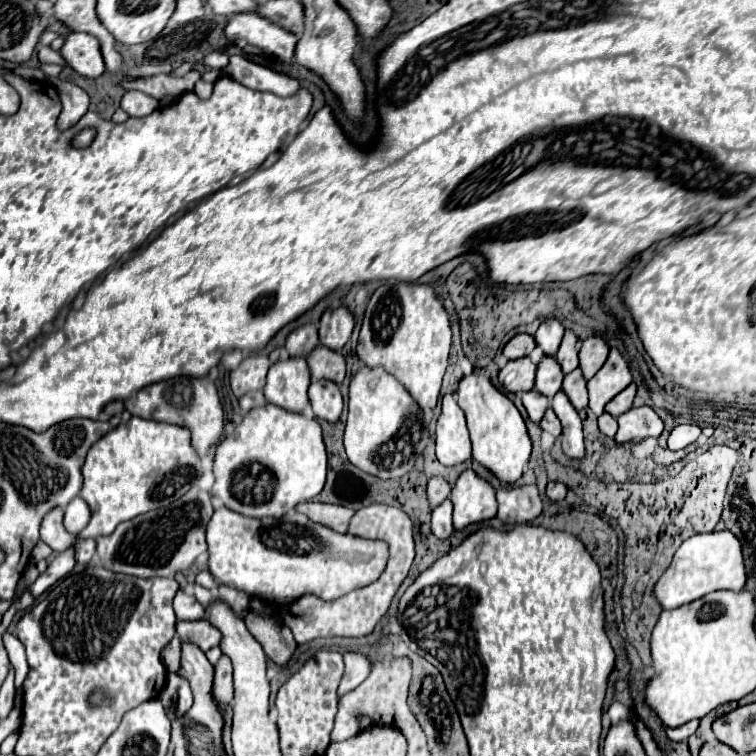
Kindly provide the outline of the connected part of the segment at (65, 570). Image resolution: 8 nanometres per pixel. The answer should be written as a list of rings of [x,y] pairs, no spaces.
[[[68,549],[68,551],[64,551],[64,553],[58,553],[56,555],[56,559],[48,565],[48,569],[44,571],[44,573],[40,573],[40,577],[30,585],[30,593],[32,593],[32,597],[34,599],[38,599],[48,587],[52,587],[58,579],[62,579],[62,577],[66,577],[70,571],[72,571],[72,567],[74,567],[74,553]]]

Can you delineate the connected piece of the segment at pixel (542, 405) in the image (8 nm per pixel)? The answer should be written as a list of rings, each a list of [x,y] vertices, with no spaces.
[[[528,391],[522,395],[522,403],[524,403],[530,419],[540,423],[540,419],[544,417],[544,413],[548,409],[548,397],[542,397],[538,391]]]

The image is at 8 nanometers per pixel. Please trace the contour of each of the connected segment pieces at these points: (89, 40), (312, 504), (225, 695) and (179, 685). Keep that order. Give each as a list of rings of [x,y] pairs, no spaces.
[[[70,33],[60,53],[66,63],[84,77],[100,77],[106,71],[100,43],[90,33]]]
[[[306,501],[296,507],[300,513],[306,513],[312,521],[322,523],[334,531],[344,533],[348,529],[348,521],[354,515],[352,509],[342,507],[342,505],[326,505],[326,503],[316,503],[316,501]]]
[[[226,655],[220,657],[216,665],[216,675],[214,675],[214,699],[218,703],[230,703],[234,697],[234,687],[232,687],[232,663]]]
[[[168,673],[166,687],[160,693],[160,701],[166,709],[168,719],[184,717],[184,713],[192,705],[192,691],[190,691],[188,681],[184,677],[180,677],[178,673]]]

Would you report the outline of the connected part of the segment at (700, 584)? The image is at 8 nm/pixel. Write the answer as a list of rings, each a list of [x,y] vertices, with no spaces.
[[[724,529],[724,531],[700,533],[686,539],[676,551],[666,573],[656,583],[654,595],[664,609],[676,609],[684,603],[704,597],[706,593],[718,589],[742,591],[744,585],[746,585],[746,565],[742,557],[742,543],[738,541],[738,537],[734,537],[734,533]]]

